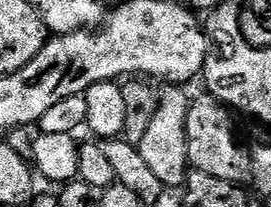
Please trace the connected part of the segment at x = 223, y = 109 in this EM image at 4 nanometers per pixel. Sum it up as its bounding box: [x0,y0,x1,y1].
[186,95,252,185]

